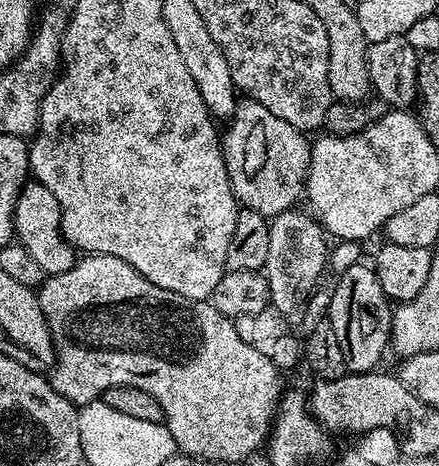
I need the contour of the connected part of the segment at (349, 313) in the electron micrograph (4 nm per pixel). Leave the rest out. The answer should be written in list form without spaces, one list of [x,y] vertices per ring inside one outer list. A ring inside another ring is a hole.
[[[357,263],[351,265],[345,273],[335,278],[336,289],[331,290],[332,302],[328,308],[327,320],[338,335],[342,346],[342,359],[346,359],[349,373],[370,373],[384,357],[384,349],[389,348],[392,336],[393,306],[388,296],[378,283],[378,275],[371,264]]]

